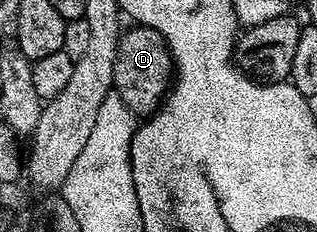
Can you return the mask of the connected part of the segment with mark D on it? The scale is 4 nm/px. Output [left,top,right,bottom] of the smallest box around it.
[112,24,174,116]

